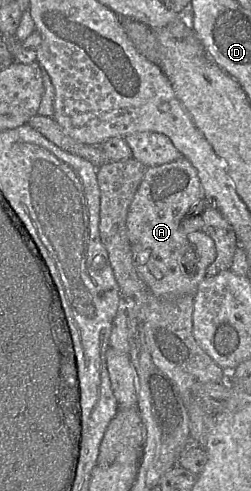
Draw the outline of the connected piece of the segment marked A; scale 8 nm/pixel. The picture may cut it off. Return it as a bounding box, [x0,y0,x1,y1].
[127,157,216,298]

